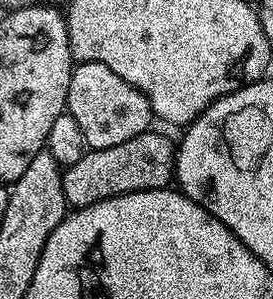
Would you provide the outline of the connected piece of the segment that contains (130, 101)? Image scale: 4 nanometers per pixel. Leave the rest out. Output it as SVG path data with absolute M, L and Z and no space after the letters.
M78 63L71 70L65 114L74 118L76 125L80 125L80 130L84 132L84 141L90 149L112 149L112 145L121 145L123 141L151 130L152 127L150 102L146 100L144 93L128 85L124 77L112 73L112 69L108 69L108 65L103 63Z

